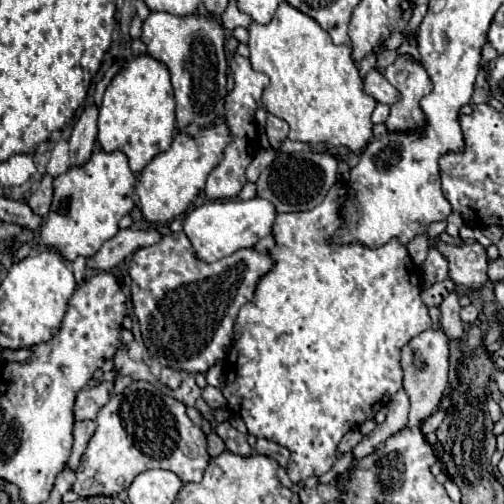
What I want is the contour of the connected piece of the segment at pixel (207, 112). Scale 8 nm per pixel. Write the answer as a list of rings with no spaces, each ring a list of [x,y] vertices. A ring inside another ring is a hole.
[[[150,11],[142,23],[142,41],[148,53],[162,61],[172,75],[172,87],[176,97],[176,125],[186,127],[190,121],[206,125],[212,117],[220,115],[226,97],[226,69],[228,57],[224,51],[224,27],[212,15],[172,15],[164,11]]]

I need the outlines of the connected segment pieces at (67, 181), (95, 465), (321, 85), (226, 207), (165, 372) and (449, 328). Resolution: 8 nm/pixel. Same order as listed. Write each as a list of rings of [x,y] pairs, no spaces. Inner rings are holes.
[[[94,151],[92,157],[78,167],[54,177],[54,201],[40,229],[42,245],[58,249],[68,261],[78,255],[94,255],[106,237],[118,233],[118,221],[134,207],[136,175],[128,165],[124,151]]]
[[[134,381],[130,387],[126,387],[122,393],[114,395],[98,413],[96,417],[96,433],[92,435],[82,459],[80,467],[76,471],[76,481],[72,485],[72,491],[80,497],[92,497],[92,495],[118,495],[124,489],[130,487],[134,477],[146,469],[168,469],[174,471],[184,483],[200,481],[202,473],[210,461],[210,455],[206,451],[206,435],[204,431],[190,421],[186,415],[186,405],[176,401],[170,395],[164,395],[160,389],[146,381]]]
[[[280,3],[274,19],[268,25],[252,23],[250,31],[250,63],[254,69],[268,75],[270,85],[262,93],[262,103],[268,113],[288,121],[290,139],[306,141],[306,143],[332,143],[334,147],[348,147],[354,153],[362,153],[366,143],[372,139],[372,121],[370,115],[374,111],[376,101],[364,93],[362,79],[358,69],[350,57],[350,45],[334,45],[330,35],[306,13],[298,11],[290,3]]]
[[[238,197],[226,201],[208,201],[186,213],[184,233],[192,243],[194,255],[204,263],[214,263],[218,259],[232,255],[238,249],[252,247],[258,239],[270,235],[274,217],[276,217],[274,205],[270,205],[270,201],[260,197],[254,197],[250,201],[238,201]]]
[[[162,367],[162,375],[160,381],[172,389],[176,389],[182,383],[182,373],[178,369],[170,369],[170,367]]]
[[[452,291],[440,305],[440,325],[450,339],[460,339],[464,333],[460,319],[460,297],[456,291]]]

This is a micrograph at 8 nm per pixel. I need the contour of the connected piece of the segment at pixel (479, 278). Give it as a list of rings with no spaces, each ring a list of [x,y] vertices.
[[[436,239],[434,245],[448,261],[448,273],[456,285],[472,289],[472,291],[480,291],[488,283],[486,249],[480,243],[448,245]]]

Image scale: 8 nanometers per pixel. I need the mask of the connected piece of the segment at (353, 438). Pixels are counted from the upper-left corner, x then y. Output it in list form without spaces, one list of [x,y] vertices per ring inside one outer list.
[[[358,429],[348,431],[348,433],[342,437],[342,441],[340,441],[340,445],[338,445],[338,451],[340,451],[340,453],[348,453],[360,439],[362,439],[362,435],[360,435]]]

